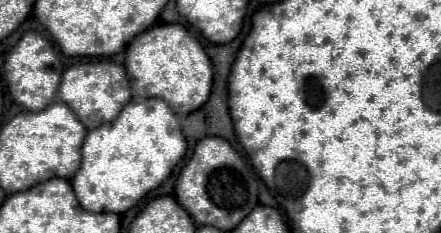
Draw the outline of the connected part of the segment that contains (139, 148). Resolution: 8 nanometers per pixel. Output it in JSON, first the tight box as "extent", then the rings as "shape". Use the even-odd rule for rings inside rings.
{"extent":[73,99,186,213],"shape":[[[145,99],[127,103],[115,121],[87,133],[83,161],[73,177],[75,195],[87,211],[125,213],[171,175],[186,149],[181,125],[165,101]]]}

